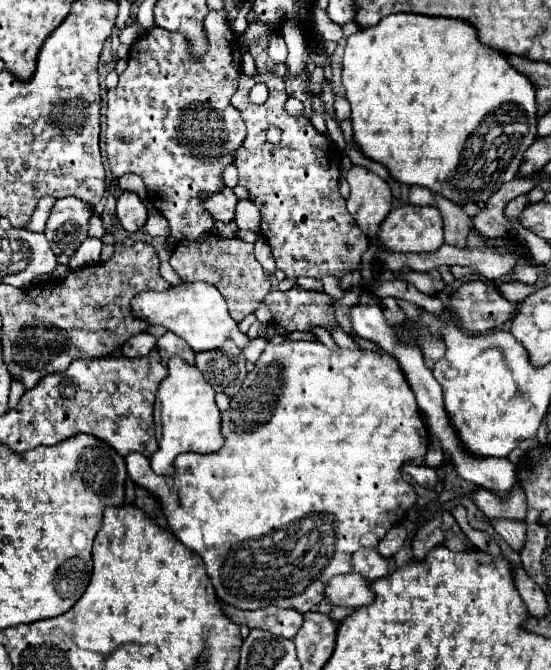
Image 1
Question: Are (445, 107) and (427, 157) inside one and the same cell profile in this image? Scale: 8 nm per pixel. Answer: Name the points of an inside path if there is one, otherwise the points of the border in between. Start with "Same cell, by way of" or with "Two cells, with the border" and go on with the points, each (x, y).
Same cell, by way of (434, 132)

